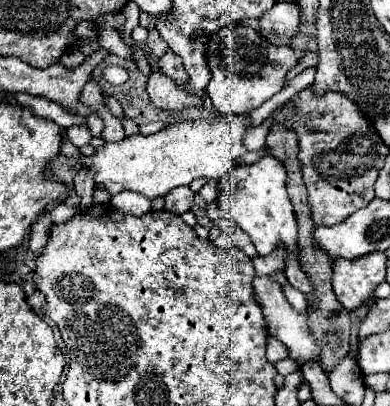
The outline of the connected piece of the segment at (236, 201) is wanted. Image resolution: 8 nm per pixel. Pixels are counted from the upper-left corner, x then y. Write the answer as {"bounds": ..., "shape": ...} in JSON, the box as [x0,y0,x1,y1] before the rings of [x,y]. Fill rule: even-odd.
{"bounds":[206,155,314,307],"shape":[[[266,155],[252,165],[234,167],[222,183],[226,183],[226,185],[222,185],[222,193],[218,193],[216,201],[208,203],[206,207],[206,213],[212,221],[212,225],[220,217],[236,223],[244,233],[250,235],[258,255],[272,253],[274,245],[278,245],[278,241],[282,241],[286,245],[286,253],[290,253],[290,261],[286,261],[286,279],[294,289],[304,293],[308,307],[312,307],[314,305],[314,287],[296,261],[298,229],[296,229],[296,217],[292,211],[292,203],[290,203],[288,193],[286,193],[286,169],[284,169],[284,165],[278,159]],[[228,183],[236,183],[234,191],[228,191]]]}

